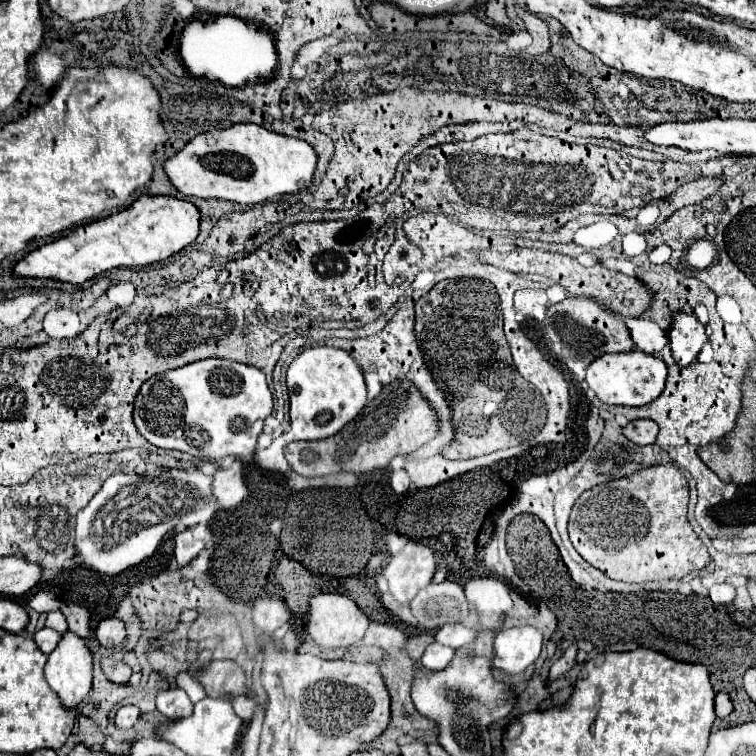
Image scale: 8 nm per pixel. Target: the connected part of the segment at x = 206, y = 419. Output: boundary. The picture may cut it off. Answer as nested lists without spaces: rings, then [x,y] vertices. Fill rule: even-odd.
[[[206,358],[194,364],[186,364],[178,370],[156,374],[154,378],[146,380],[146,384],[142,384],[134,402],[134,424],[150,444],[158,448],[188,452],[192,456],[208,460],[220,460],[224,456],[250,460],[254,454],[256,438],[270,414],[272,392],[268,388],[266,374],[260,368],[224,358]]]

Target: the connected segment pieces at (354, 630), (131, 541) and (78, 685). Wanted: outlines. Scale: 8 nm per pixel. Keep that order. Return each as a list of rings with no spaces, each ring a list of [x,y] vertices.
[[[328,592],[328,594],[316,594],[310,598],[306,632],[322,648],[346,648],[356,644],[364,636],[368,624],[370,624],[368,616],[348,596]]]
[[[198,468],[192,470],[162,470],[152,474],[114,474],[110,476],[100,492],[90,500],[90,504],[78,512],[76,516],[76,554],[84,558],[84,564],[96,568],[102,574],[120,574],[122,570],[140,564],[142,560],[150,558],[158,548],[162,536],[168,530],[186,530],[200,522],[210,522],[216,512],[220,512],[220,504],[212,494],[212,476],[204,474]]]
[[[64,632],[58,648],[48,656],[48,662],[46,662],[46,668],[44,668],[46,682],[56,692],[56,696],[60,698],[60,702],[64,704],[64,708],[76,710],[78,704],[88,696],[90,686],[92,686],[92,672],[94,672],[92,652],[86,646],[84,638],[76,636],[74,632]]]

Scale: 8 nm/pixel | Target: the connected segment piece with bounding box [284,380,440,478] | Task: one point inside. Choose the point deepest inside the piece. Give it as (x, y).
(400, 419)

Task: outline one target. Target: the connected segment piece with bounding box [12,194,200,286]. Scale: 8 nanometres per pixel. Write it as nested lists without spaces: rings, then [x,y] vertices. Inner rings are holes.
[[[140,196],[130,208],[80,226],[64,238],[48,242],[14,264],[16,278],[50,278],[68,284],[84,284],[86,280],[110,268],[134,268],[158,264],[172,254],[190,246],[200,232],[200,210],[174,196]]]

